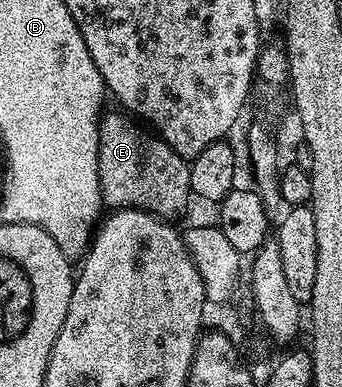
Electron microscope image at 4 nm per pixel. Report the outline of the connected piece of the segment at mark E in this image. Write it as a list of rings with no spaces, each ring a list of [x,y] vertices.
[[[103,111],[98,126],[98,185],[103,201],[118,200],[118,208],[138,208],[141,212],[159,216],[161,220],[178,222],[189,210],[190,200],[192,201],[190,164],[183,156],[176,154],[176,150],[172,150],[172,146],[168,146],[168,142],[164,142],[161,136],[147,130],[125,111],[117,111]]]

